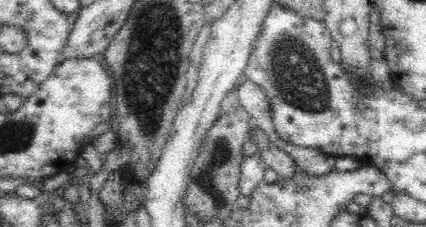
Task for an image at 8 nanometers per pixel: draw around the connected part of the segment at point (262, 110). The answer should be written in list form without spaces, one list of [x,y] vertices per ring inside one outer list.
[[[242,78],[237,87],[239,102],[250,115],[252,125],[261,129],[273,146],[281,147],[272,123],[271,102],[267,95],[255,83],[245,78]]]

